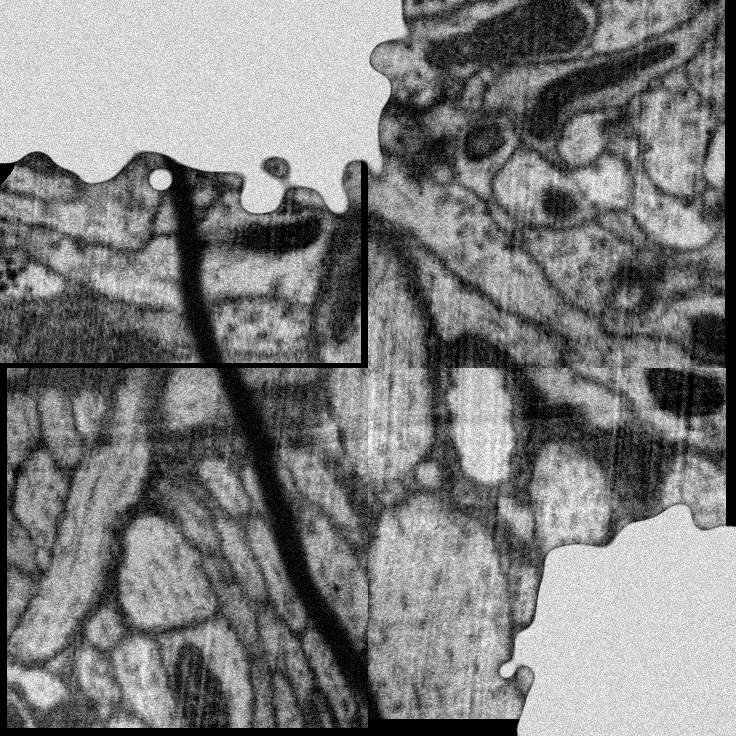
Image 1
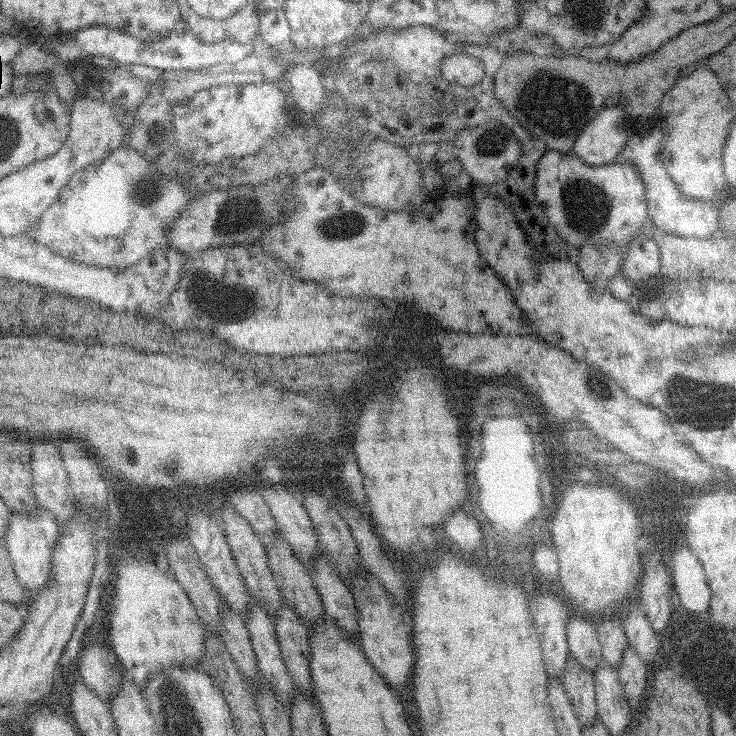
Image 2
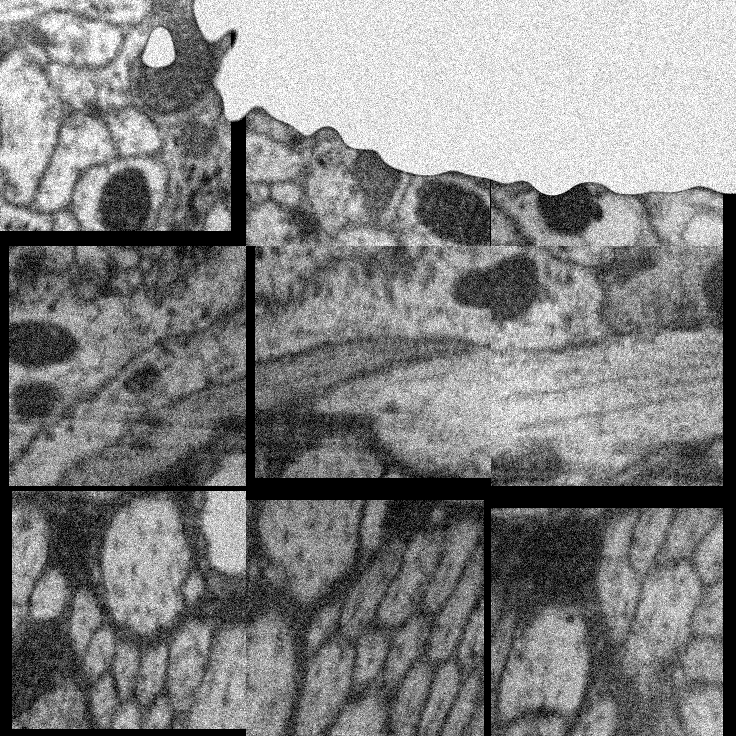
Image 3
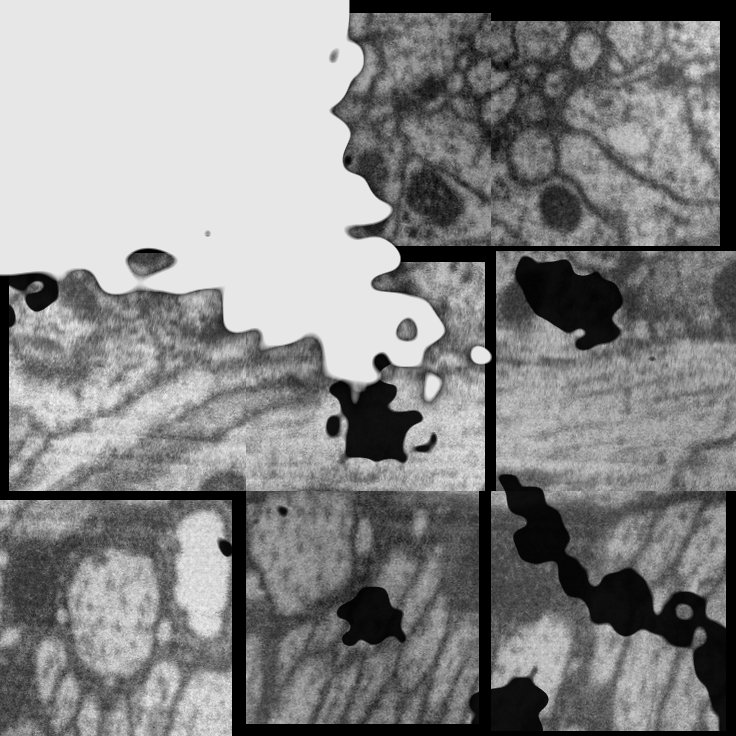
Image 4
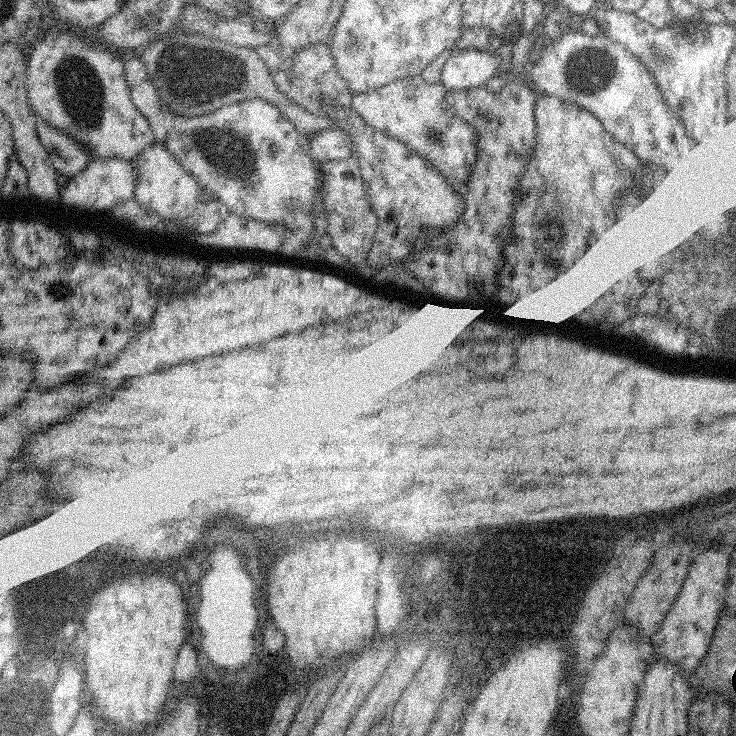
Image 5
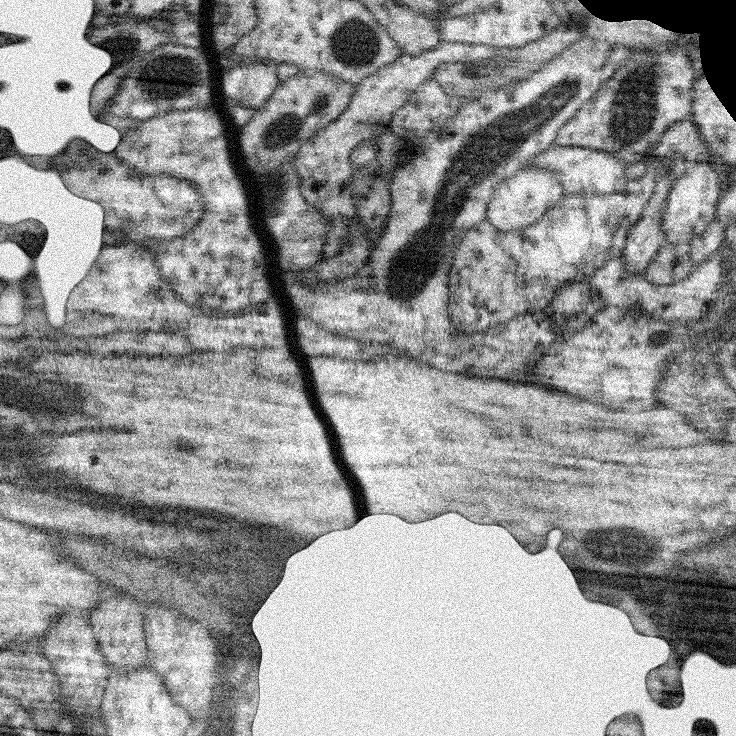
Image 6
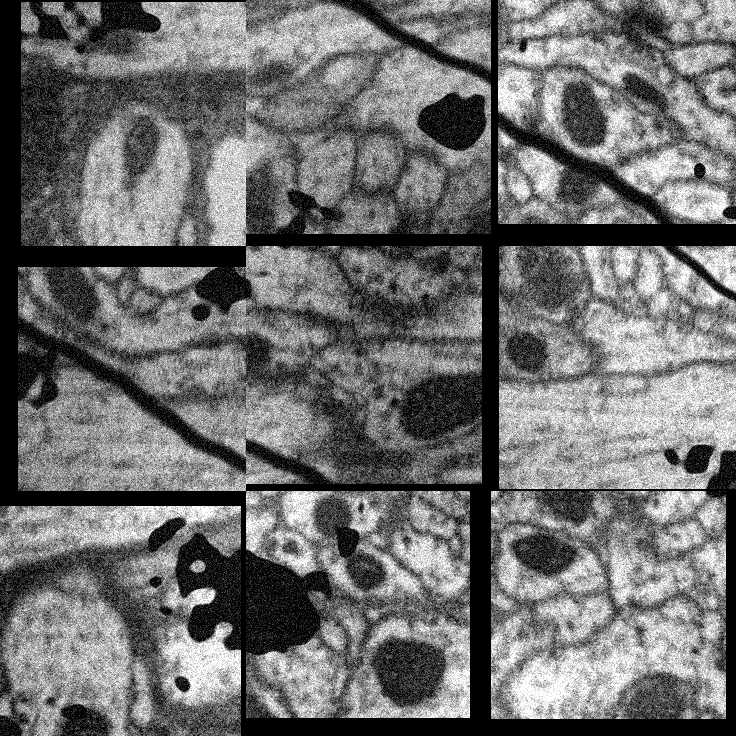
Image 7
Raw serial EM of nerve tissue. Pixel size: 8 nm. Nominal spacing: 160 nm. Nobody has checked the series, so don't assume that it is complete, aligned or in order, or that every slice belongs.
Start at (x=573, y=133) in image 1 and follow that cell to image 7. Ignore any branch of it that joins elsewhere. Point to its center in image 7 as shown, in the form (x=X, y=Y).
(x=697, y=202)

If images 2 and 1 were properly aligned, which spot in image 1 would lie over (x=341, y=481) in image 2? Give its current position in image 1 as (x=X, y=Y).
(x=322, y=481)

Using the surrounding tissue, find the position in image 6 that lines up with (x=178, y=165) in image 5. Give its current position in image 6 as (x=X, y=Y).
(x=533, y=157)

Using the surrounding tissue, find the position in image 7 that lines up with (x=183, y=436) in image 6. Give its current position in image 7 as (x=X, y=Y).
(x=309, y=449)

